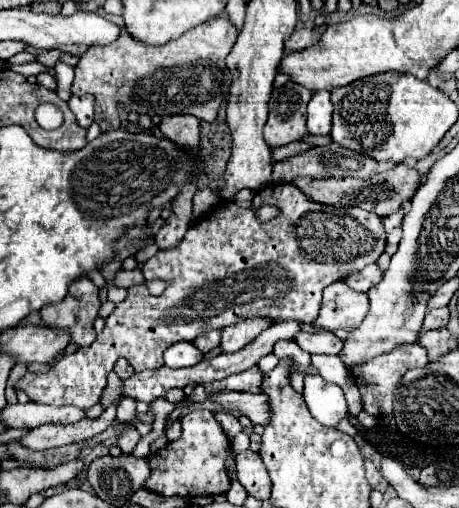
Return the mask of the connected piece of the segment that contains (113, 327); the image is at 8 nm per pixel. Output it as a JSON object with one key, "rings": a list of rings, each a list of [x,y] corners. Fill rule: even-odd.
{"rings":[[[272,184],[260,190],[250,208],[240,208],[234,202],[224,202],[206,218],[194,222],[178,248],[158,250],[148,262],[142,264],[144,284],[136,284],[128,288],[128,296],[124,302],[116,304],[114,312],[106,318],[104,330],[96,336],[90,346],[78,348],[74,354],[62,356],[48,372],[32,374],[26,372],[16,384],[16,390],[26,392],[38,404],[50,406],[78,406],[82,410],[94,406],[100,400],[100,394],[106,386],[106,376],[114,370],[118,358],[126,358],[134,372],[142,372],[146,368],[164,366],[162,354],[168,346],[188,340],[192,342],[200,334],[226,326],[238,324],[244,318],[266,316],[274,322],[280,320],[296,320],[312,324],[318,316],[322,290],[342,280],[344,276],[362,270],[364,266],[378,260],[378,256],[386,248],[386,232],[382,228],[380,216],[366,212],[362,208],[334,208],[326,204],[316,204],[308,200],[294,184]],[[264,204],[276,206],[280,212],[276,218],[268,222],[260,222],[256,210]],[[160,278],[168,282],[168,288],[162,296],[150,296],[146,282]]]}

